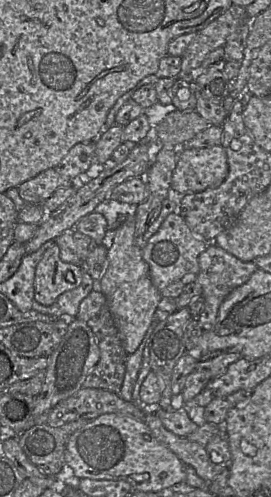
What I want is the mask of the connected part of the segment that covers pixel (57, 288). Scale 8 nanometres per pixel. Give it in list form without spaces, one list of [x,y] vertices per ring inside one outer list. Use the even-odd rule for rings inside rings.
[[[54,243],[36,266],[34,297],[42,305],[52,305],[62,293],[78,287],[82,278],[82,267],[61,260],[60,249]]]

